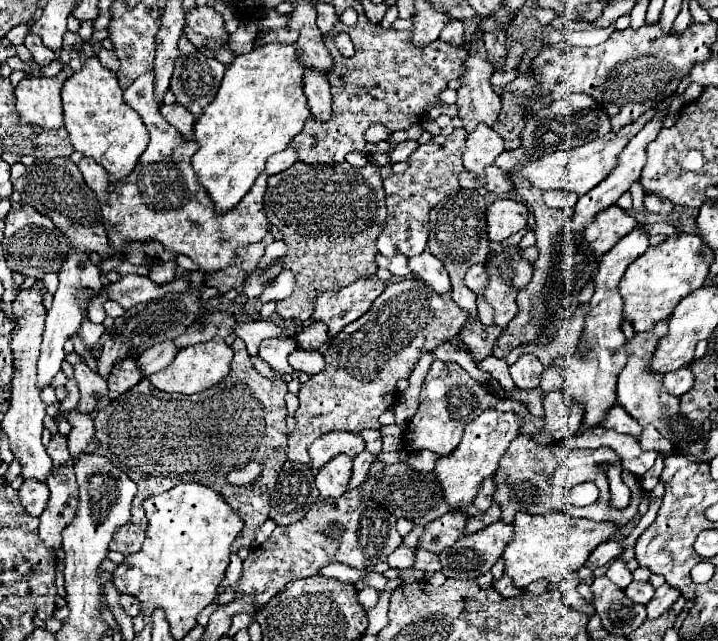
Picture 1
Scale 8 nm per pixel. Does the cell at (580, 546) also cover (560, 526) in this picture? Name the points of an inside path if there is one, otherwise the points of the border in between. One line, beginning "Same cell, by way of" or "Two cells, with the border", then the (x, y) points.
Same cell, by way of (572, 532)

